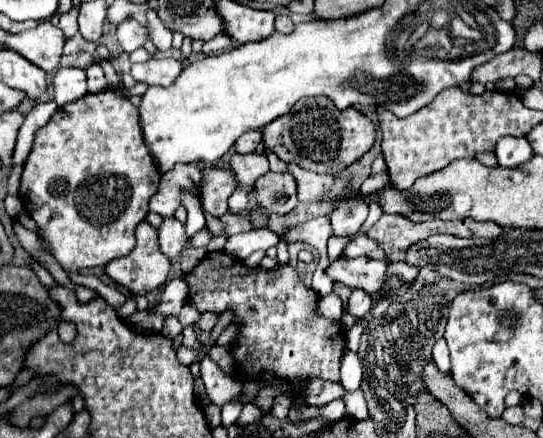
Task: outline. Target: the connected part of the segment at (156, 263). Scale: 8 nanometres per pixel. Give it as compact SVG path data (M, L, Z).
M141 221L141 223L137 225L135 237L137 237L135 249L133 249L129 255L125 255L125 257L117 257L117 259L113 259L111 263L107 263L105 269L107 269L107 275L109 275L115 283L127 287L133 295L147 295L151 289L155 289L155 287L159 287L159 285L163 285L163 283L167 281L171 263L169 263L169 259L161 253L159 245L157 245L157 227L153 227L153 225L147 223L147 221Z

